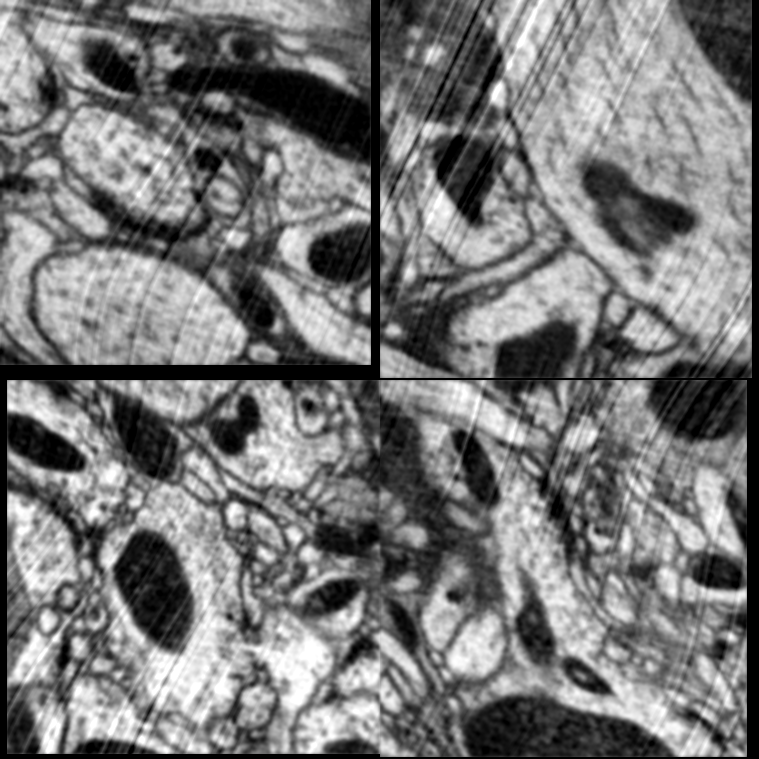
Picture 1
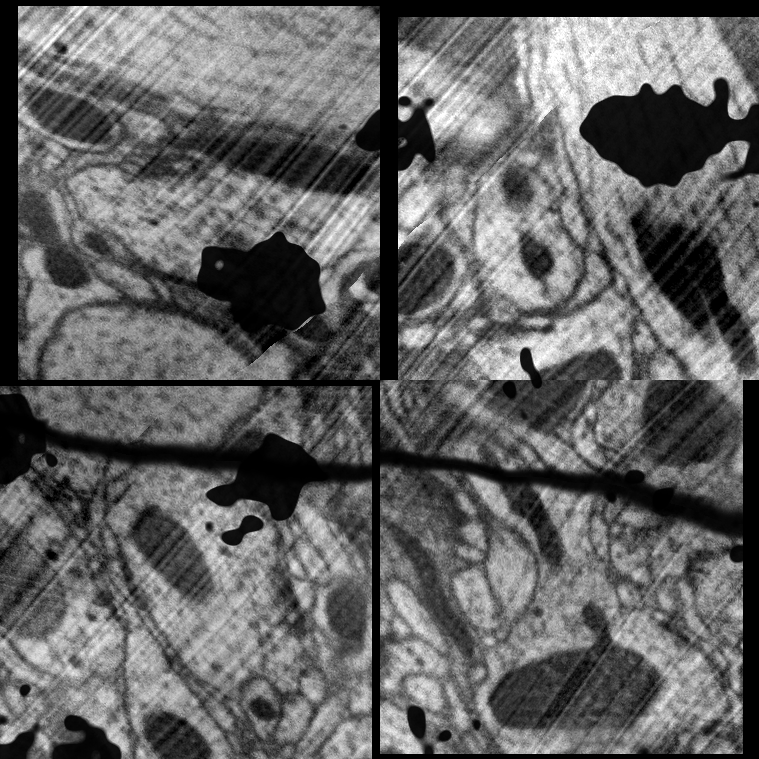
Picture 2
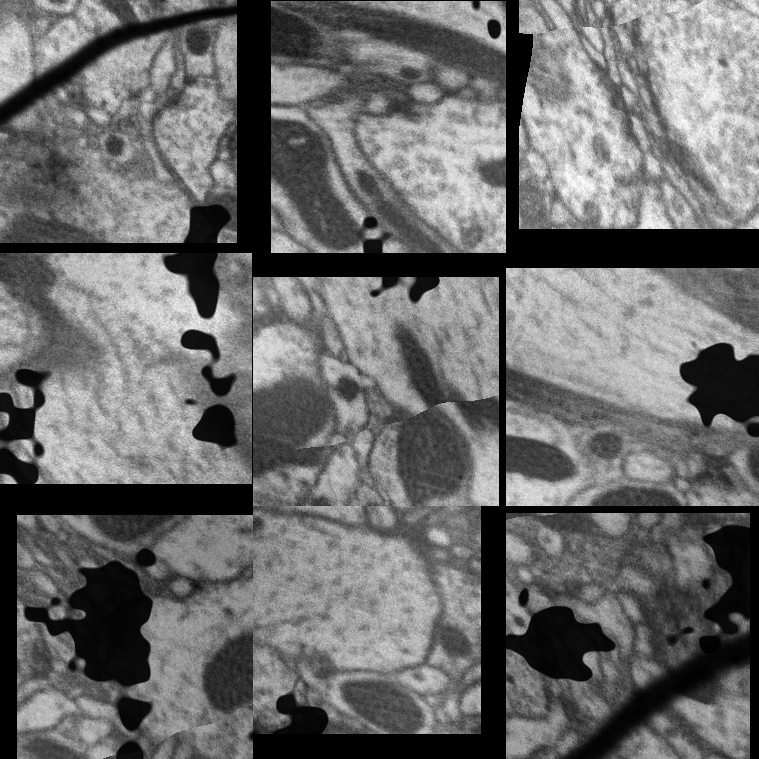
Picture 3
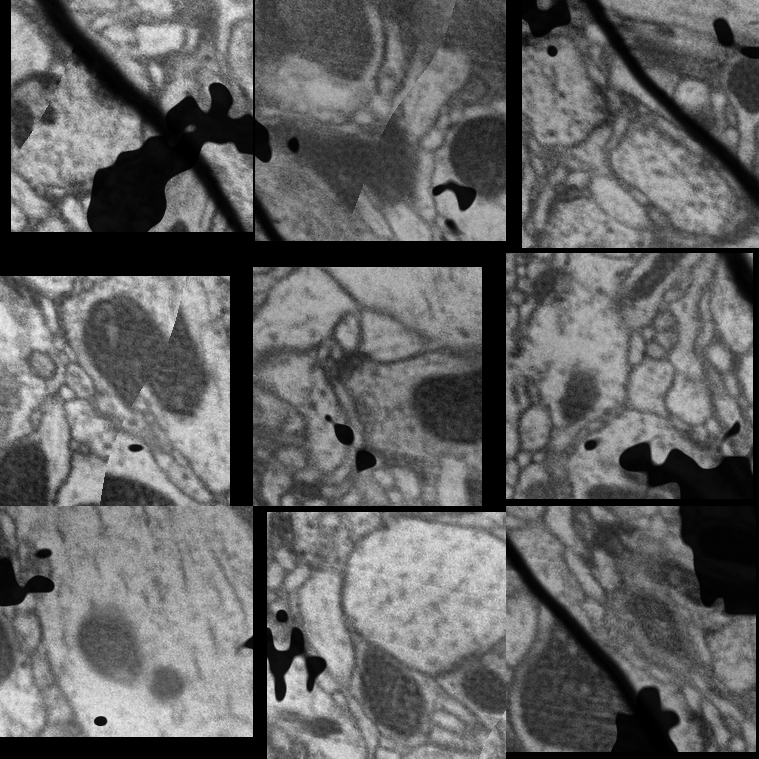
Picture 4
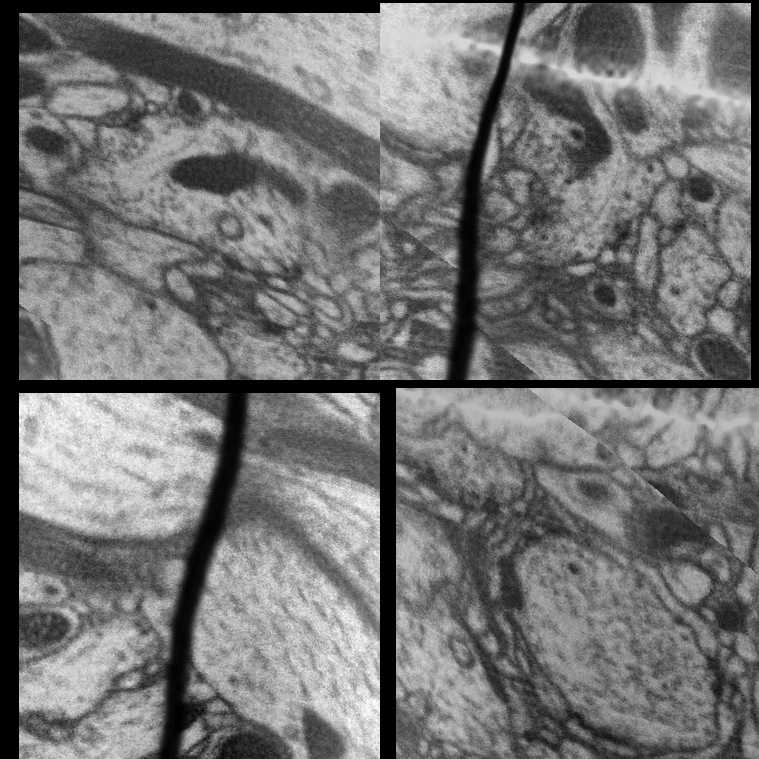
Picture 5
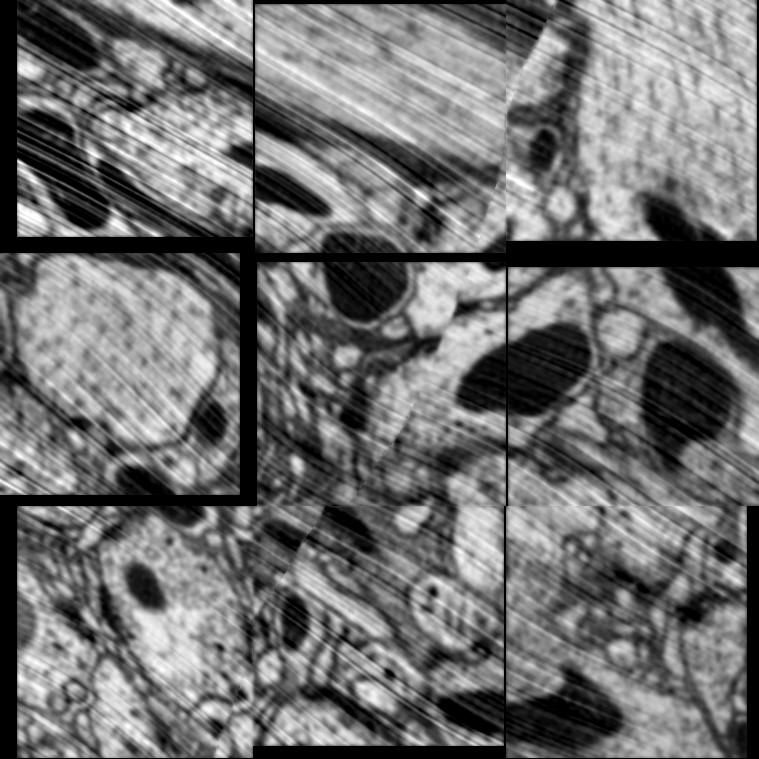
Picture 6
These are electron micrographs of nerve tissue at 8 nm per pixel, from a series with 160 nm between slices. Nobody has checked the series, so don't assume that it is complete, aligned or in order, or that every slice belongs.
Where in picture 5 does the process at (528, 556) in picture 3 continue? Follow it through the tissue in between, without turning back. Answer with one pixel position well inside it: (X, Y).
(689, 584)

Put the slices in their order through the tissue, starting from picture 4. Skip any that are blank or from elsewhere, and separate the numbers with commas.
4, 1, 2, 6, 3, 5

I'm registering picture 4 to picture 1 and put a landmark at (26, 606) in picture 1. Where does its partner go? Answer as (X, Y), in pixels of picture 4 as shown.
(3, 374)

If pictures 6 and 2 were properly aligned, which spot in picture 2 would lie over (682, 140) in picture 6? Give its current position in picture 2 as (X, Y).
(677, 201)

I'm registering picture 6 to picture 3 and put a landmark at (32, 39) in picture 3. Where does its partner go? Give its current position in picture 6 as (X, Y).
(518, 498)

